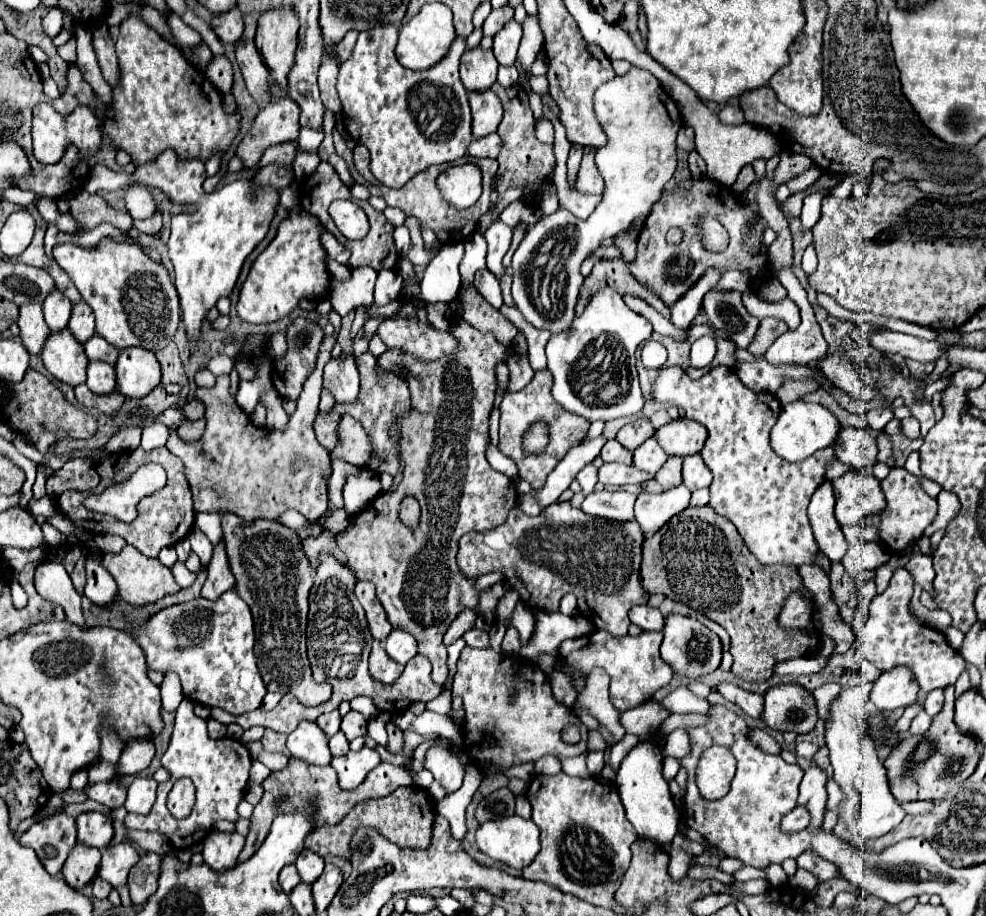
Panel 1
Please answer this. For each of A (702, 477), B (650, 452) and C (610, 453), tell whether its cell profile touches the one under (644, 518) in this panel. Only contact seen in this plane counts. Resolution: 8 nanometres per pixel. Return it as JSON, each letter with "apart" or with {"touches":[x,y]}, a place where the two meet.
{"A":{"touches":[687,487]},"B":"apart","C":"apart"}

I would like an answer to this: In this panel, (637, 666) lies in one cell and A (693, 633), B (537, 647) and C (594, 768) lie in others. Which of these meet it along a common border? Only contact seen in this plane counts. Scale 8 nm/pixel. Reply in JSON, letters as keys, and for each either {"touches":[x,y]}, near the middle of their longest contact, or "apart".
{"A":{"touches":[660,654]},"B":{"touches":[572,638]},"C":"apart"}

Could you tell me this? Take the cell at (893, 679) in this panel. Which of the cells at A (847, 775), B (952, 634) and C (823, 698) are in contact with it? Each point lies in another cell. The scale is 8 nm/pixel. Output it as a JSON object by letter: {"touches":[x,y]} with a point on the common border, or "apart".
{"A":{"touches":[868,693]},"B":"apart","C":"apart"}

